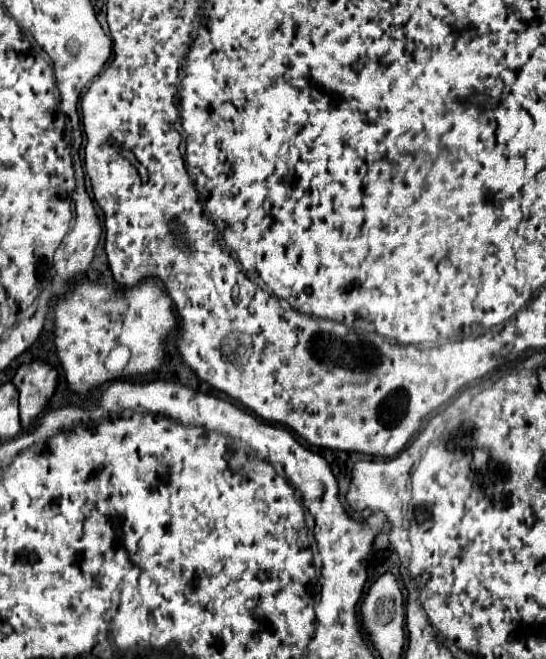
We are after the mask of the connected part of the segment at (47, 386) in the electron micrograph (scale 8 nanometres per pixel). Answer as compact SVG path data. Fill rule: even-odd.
M42 361L22 365L12 383L20 393L20 425L30 429L36 417L46 409L56 389L56 369Z

